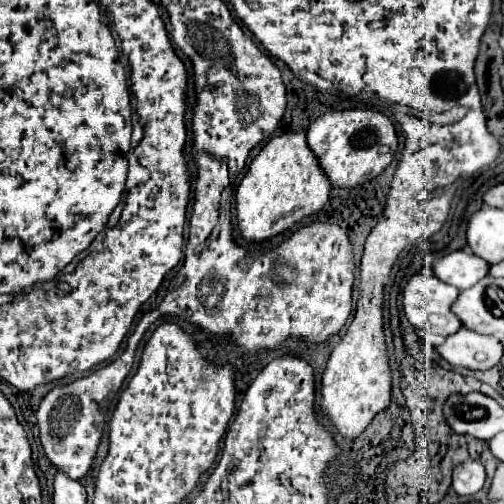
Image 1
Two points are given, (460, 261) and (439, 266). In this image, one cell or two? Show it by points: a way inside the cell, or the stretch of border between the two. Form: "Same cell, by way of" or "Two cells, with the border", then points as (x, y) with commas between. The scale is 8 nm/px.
Same cell, by way of (449, 266)

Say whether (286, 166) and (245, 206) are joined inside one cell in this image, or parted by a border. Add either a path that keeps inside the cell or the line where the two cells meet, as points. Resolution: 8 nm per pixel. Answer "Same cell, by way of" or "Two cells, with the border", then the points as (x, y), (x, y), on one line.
Same cell, by way of (270, 193)

